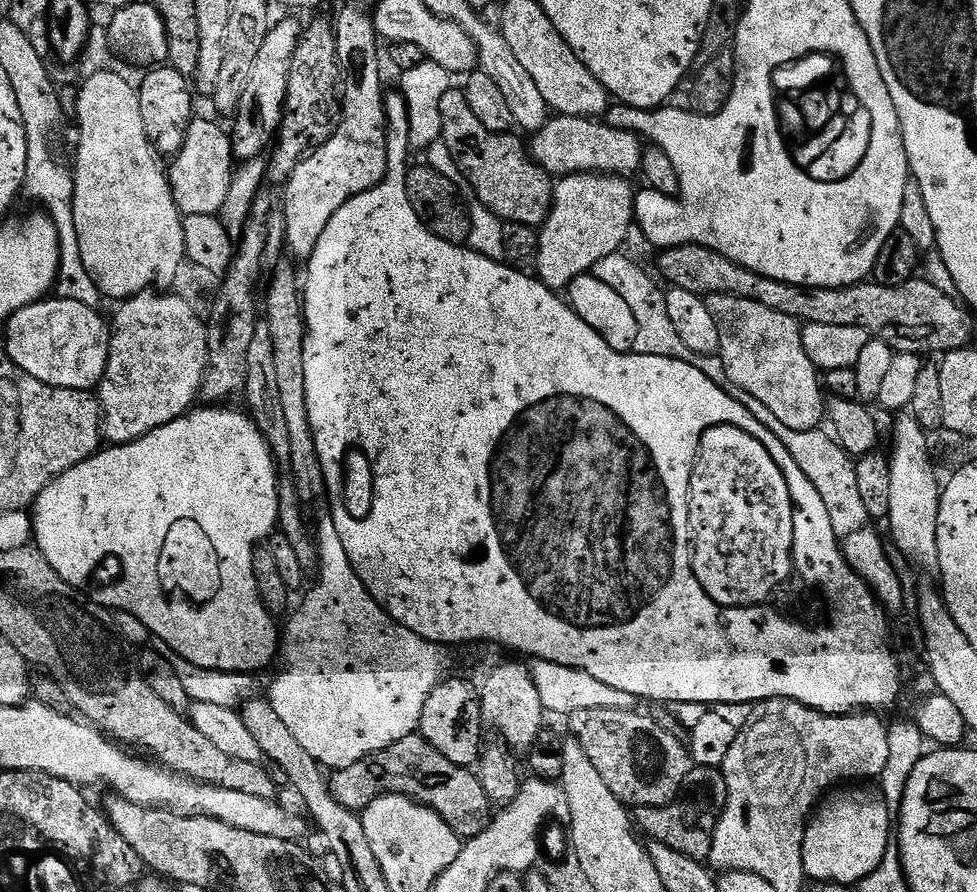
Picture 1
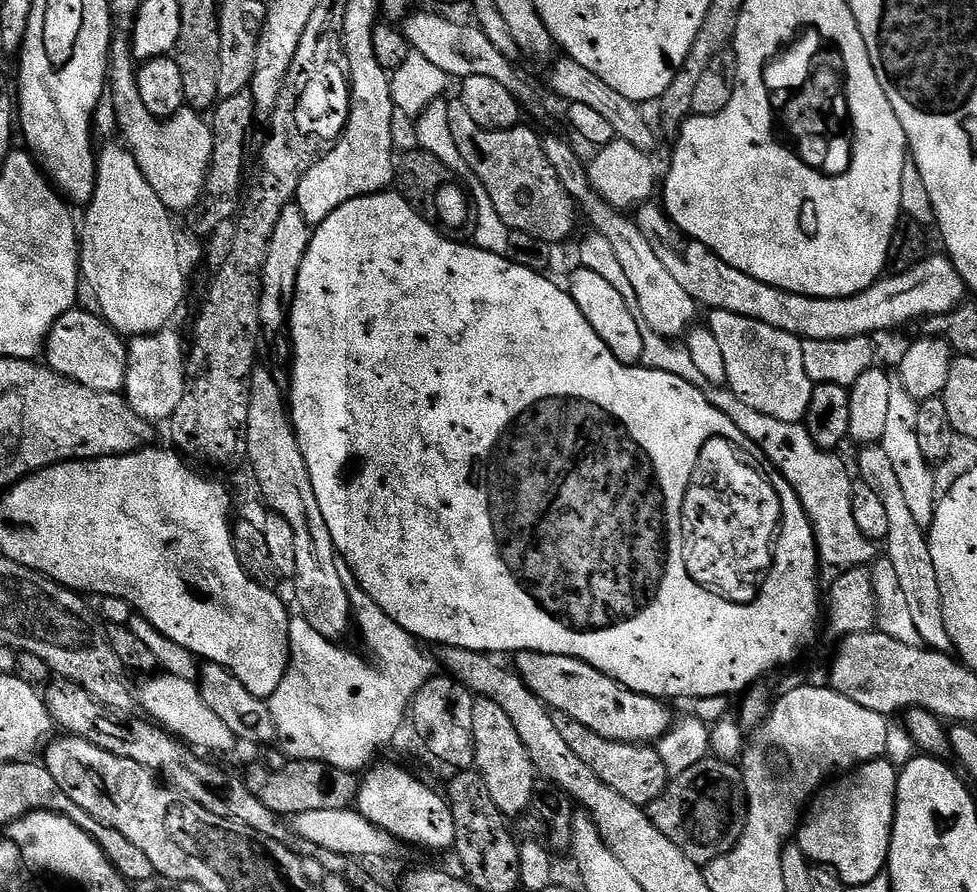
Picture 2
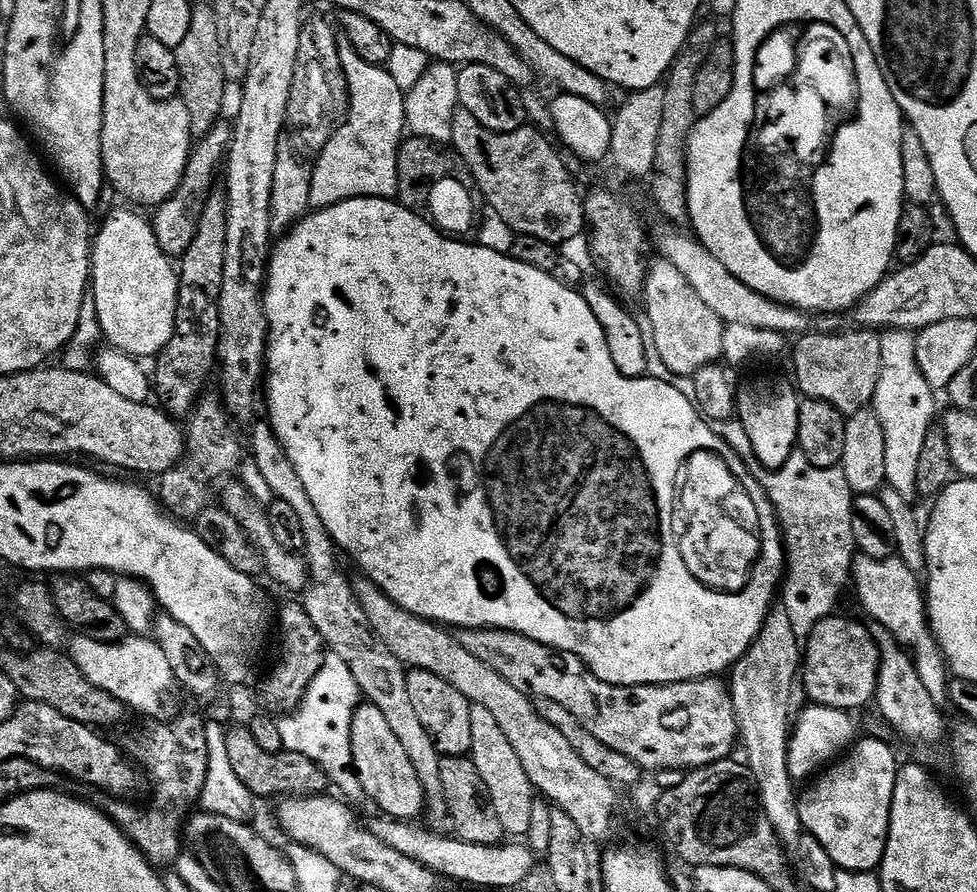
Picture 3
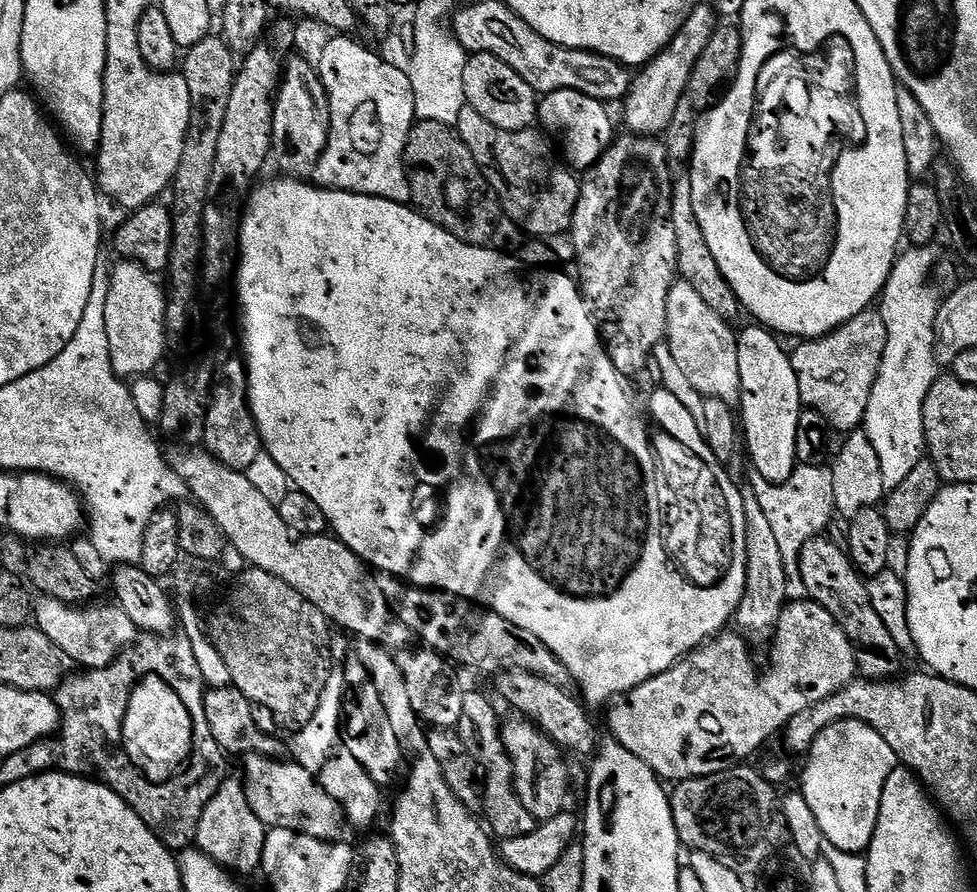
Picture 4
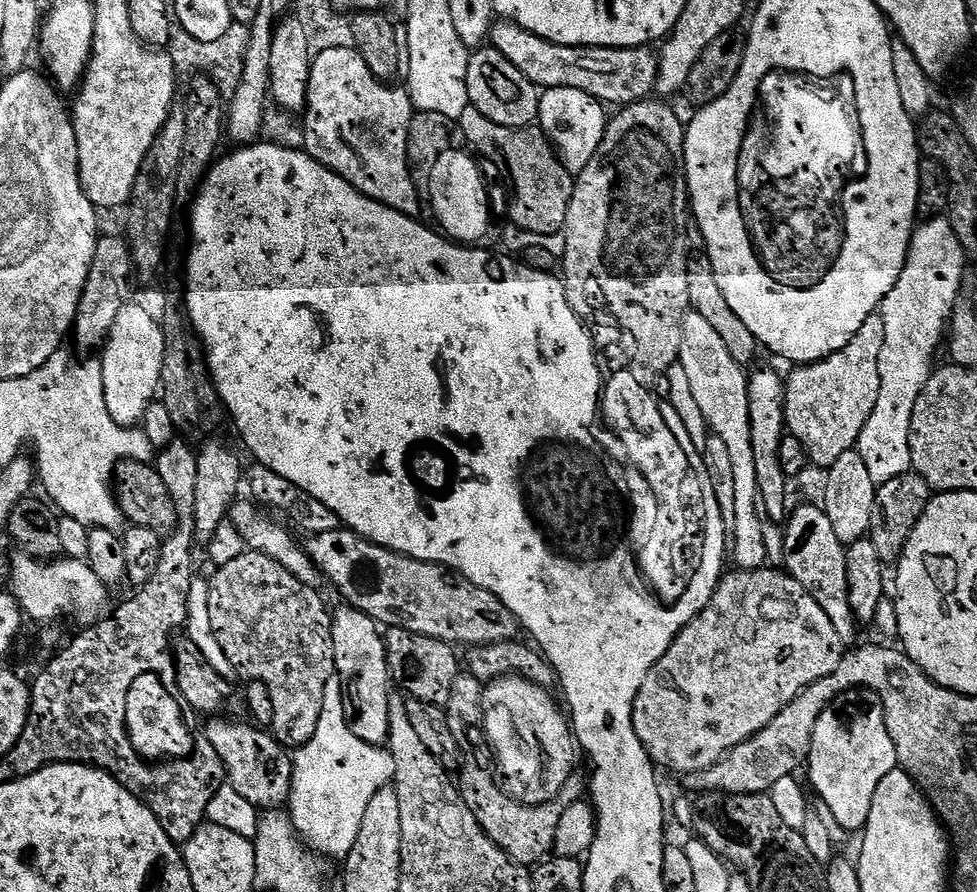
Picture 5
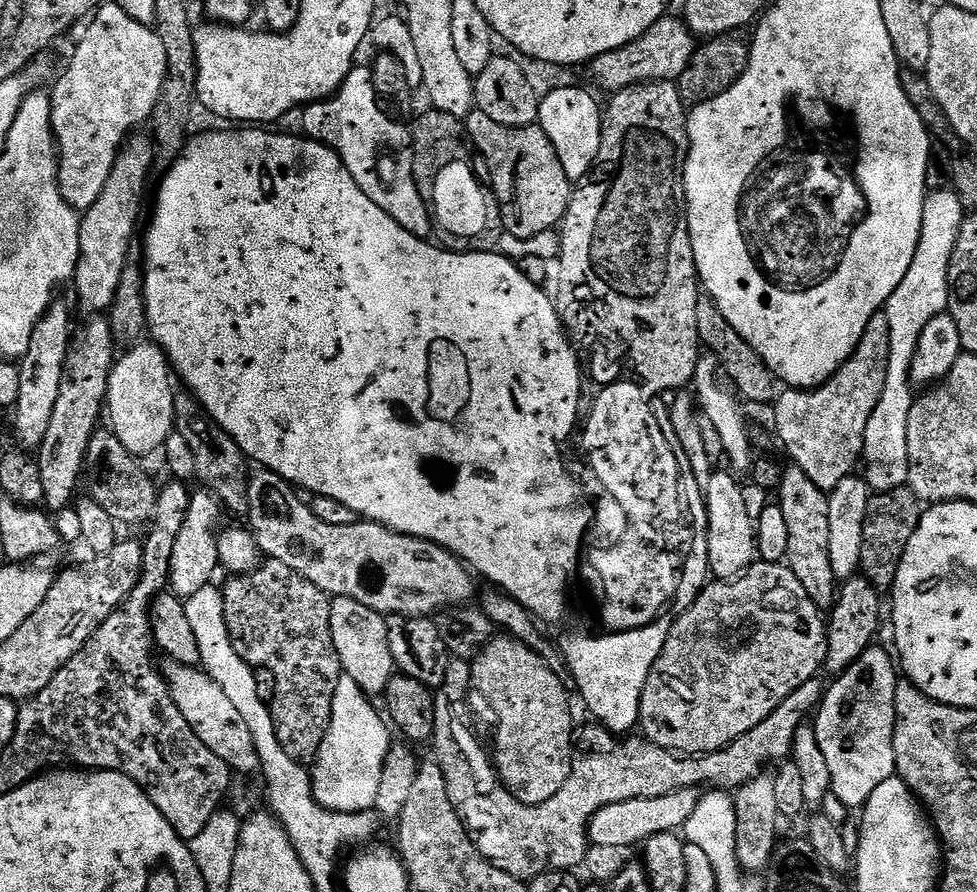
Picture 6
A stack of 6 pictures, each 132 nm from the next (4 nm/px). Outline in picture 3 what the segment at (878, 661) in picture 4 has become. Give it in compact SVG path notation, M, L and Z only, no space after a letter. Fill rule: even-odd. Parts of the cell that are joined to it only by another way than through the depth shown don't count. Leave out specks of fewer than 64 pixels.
M877 627L874 632L876 646L880 651L880 669L876 683L876 699L874 708L880 711L880 716L901 736L912 744L940 744L945 743L949 735L950 726L944 722L942 708L934 704L929 691L922 686L918 678L915 662L909 651L901 647L882 627ZM945 735L945 736L944 736Z

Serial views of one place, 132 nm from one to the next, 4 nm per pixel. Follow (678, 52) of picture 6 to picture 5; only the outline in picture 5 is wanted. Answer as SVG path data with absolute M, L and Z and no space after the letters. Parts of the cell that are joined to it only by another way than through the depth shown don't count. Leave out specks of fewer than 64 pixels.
M500 18L493 23L490 37L491 47L497 48L506 58L506 62L514 62L522 74L537 88L569 88L582 90L582 94L590 94L605 106L627 106L647 100L656 91L656 73L660 70L660 62L651 47L642 48L575 48L550 42L546 38L538 38L538 34L530 34L522 26Z

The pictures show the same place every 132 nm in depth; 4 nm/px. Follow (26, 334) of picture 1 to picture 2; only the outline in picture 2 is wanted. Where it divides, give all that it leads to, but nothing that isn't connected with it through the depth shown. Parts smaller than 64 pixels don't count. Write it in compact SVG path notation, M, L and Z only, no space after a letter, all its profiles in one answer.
M77 306L54 322L46 341L47 367L95 392L120 392L126 382L128 365L125 337L111 328L103 316L95 311L83 312L82 308Z

